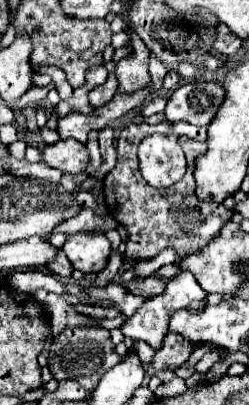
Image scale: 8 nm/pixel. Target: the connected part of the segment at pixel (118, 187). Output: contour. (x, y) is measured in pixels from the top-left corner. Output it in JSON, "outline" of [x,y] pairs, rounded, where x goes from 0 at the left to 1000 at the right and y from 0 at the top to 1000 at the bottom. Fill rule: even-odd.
{"outline":[[[566,304],[566,309],[510,309],[502,319],[486,319],[470,343],[470,378],[478,378],[470,407],[414,442],[414,486],[430,521],[470,551],[486,551],[510,565],[502,640],[518,644],[518,654],[550,644],[590,644],[671,610],[711,615],[727,644],[735,635],[831,610],[831,600],[880,580],[888,560],[936,531],[936,521],[904,516],[880,501],[799,501],[799,491],[783,491],[775,402],[791,383],[807,383],[807,373],[831,368],[831,358],[807,348],[775,348],[751,338],[719,343],[719,358],[735,363],[751,388],[751,427],[727,447],[711,447],[679,467],[622,467],[590,457],[558,427],[558,398],[550,398],[550,363],[590,328],[622,328],[622,314]]]}

